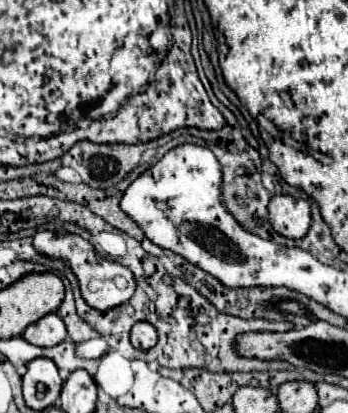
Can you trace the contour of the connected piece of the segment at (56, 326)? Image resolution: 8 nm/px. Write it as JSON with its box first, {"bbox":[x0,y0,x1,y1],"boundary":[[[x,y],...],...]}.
{"bbox":[22,313,66,347],"boundary":[[[48,313],[32,323],[22,337],[38,347],[54,347],[66,339],[66,325],[62,325],[62,319],[56,313]]]}

